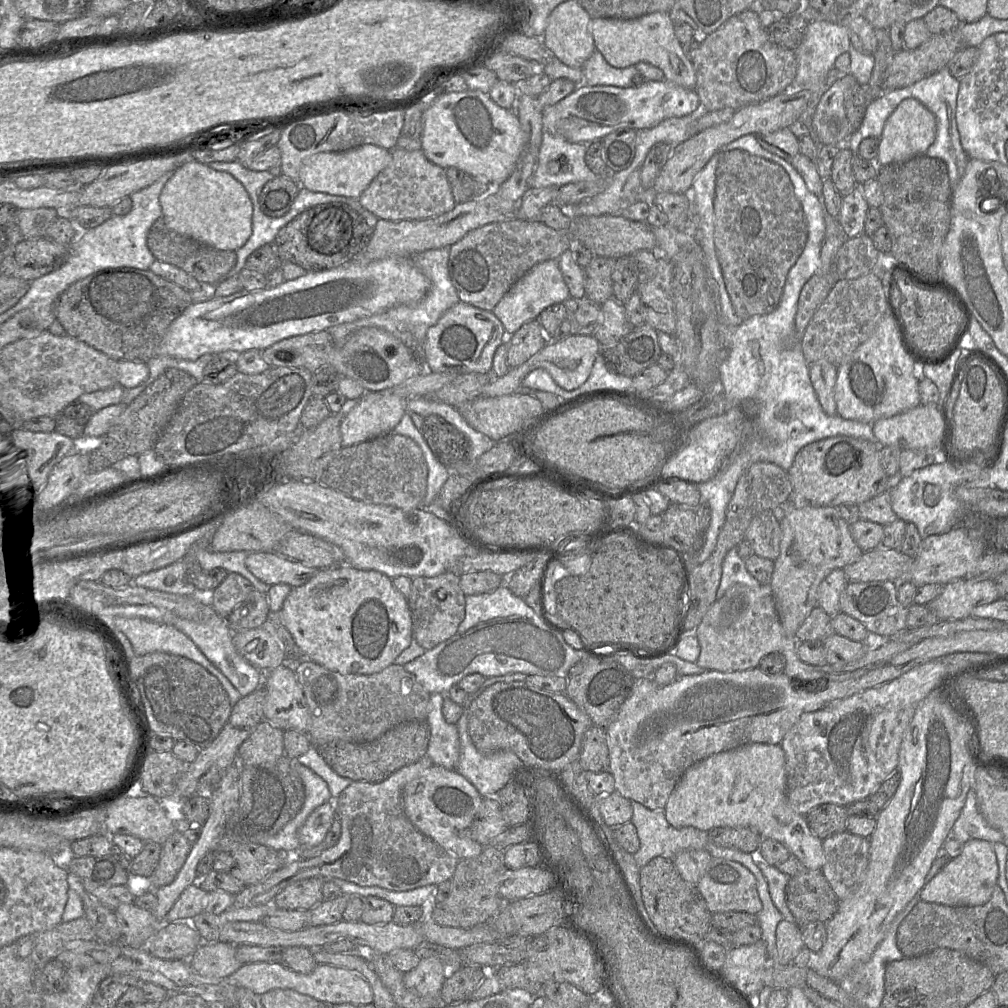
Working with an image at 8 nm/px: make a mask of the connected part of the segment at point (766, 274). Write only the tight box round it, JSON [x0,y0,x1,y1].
[714,149,808,321]

